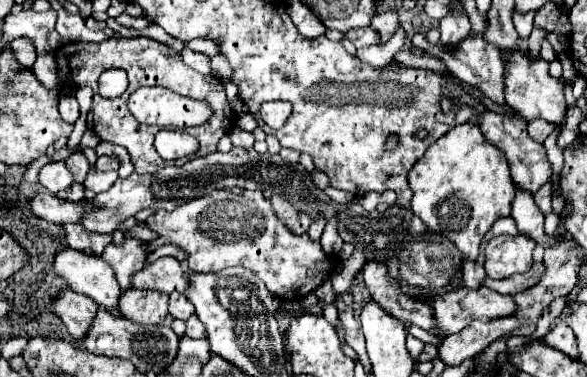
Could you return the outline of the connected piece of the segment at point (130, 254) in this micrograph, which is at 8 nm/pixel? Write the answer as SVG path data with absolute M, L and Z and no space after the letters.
M124 239L124 243L120 247L108 245L100 257L114 269L120 289L128 291L128 289L132 289L134 273L144 267L146 255L148 255L148 251L144 249L144 241Z

